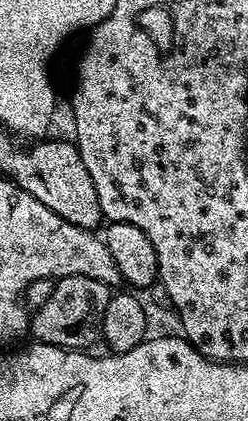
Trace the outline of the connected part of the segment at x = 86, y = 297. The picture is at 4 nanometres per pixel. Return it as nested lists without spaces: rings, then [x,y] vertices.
[[[61,276],[55,280],[53,294],[45,301],[45,306],[34,309],[29,320],[29,332],[38,343],[52,344],[58,348],[85,350],[94,340],[103,335],[103,315],[105,306],[113,295],[106,284],[88,276]]]

